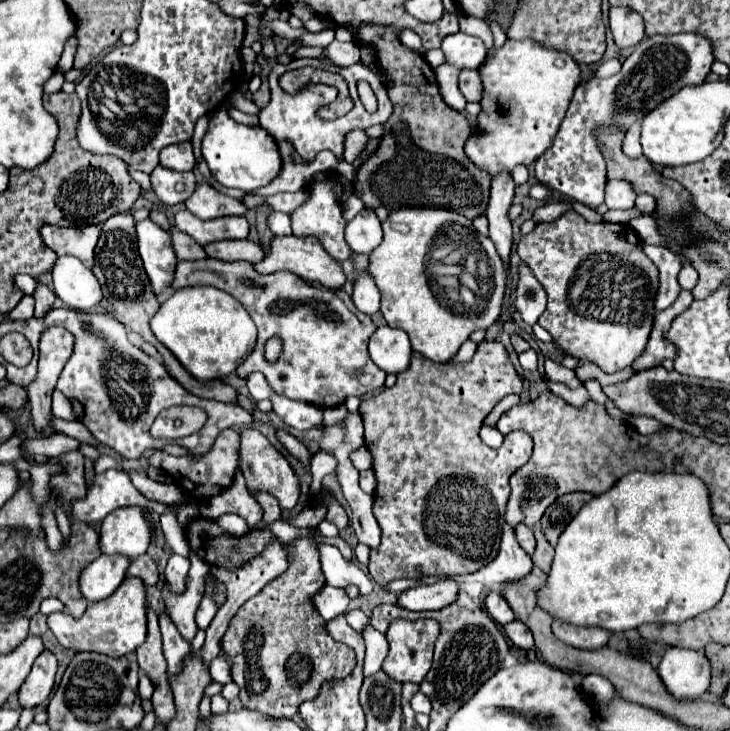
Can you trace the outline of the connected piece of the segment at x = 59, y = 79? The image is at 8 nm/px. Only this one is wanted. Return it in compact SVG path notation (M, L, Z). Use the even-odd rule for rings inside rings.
M56 70L54 76L44 84L44 92L46 94L54 94L54 92L62 90L62 84L64 84L64 74L60 70Z

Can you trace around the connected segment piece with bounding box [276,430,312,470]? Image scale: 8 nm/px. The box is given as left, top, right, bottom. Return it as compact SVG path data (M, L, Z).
M276 430L276 438L280 440L280 444L294 456L294 458L298 458L300 462L302 462L302 466L306 468L306 470L310 470L310 462L312 462L312 454L310 454L310 450L306 448L306 444L302 442L302 440L298 440L298 438L294 438L292 434L288 434L286 430Z

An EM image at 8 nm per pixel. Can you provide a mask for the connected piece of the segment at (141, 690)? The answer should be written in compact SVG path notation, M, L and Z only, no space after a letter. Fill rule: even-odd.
M140 675L139 685L138 685L138 695L142 699L151 699L154 692L154 685L150 682L150 679L145 675Z

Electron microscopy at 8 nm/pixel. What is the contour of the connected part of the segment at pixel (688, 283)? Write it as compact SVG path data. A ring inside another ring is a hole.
M684 264L680 274L678 274L678 284L684 288L684 290L692 290L698 282L698 274L696 270L692 268L692 264Z

